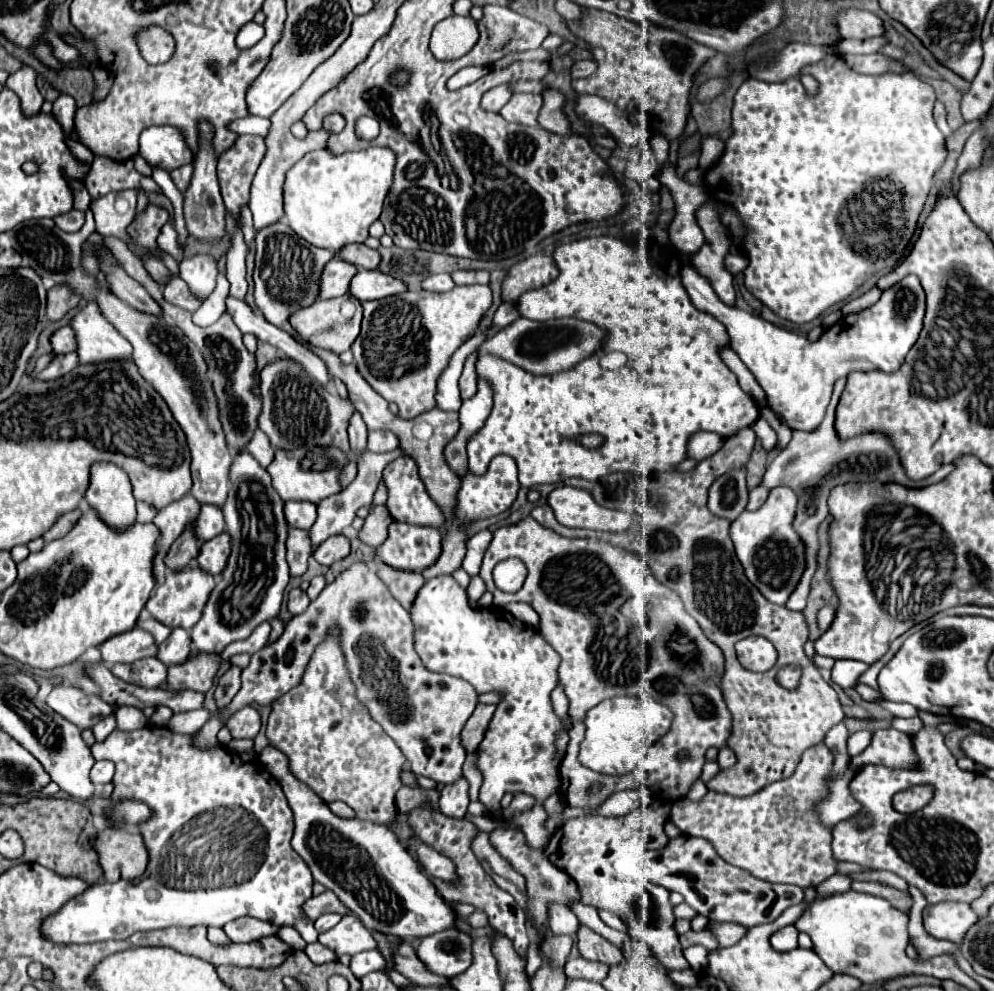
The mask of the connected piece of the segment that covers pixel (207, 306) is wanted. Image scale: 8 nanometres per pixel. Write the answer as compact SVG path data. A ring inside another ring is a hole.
M226 272L219 273L217 276L216 290L208 296L208 300L204 302L204 306L194 312L194 318L192 320L194 320L196 326L214 324L222 316L222 312L226 310L228 288L230 288L230 282L226 278Z

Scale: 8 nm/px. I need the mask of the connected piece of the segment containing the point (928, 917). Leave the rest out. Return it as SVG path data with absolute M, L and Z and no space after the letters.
M944 902L938 906L924 908L924 926L926 932L934 938L962 942L964 934L978 922L978 916L970 912L968 904Z

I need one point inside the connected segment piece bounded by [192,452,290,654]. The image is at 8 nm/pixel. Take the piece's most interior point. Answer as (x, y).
(250, 590)

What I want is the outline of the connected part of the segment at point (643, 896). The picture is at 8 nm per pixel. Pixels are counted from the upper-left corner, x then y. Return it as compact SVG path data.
M652 804L648 808L636 808L626 816L584 816L566 820L552 836L546 856L554 866L562 868L584 886L584 892L580 894L584 904L618 914L628 924L628 934L644 940L652 948L656 960L660 960L668 970L688 970L690 964L682 956L678 934L672 928L674 914L672 904L668 902L670 892L652 883L638 886L638 876L641 876L638 868L644 864L646 851L660 850L668 842L664 832L668 814L670 804Z

